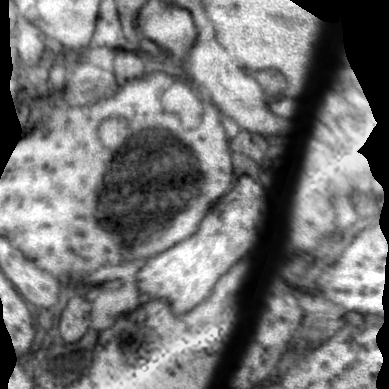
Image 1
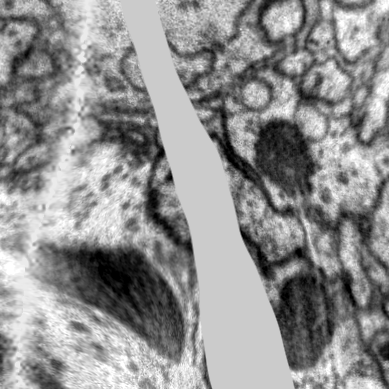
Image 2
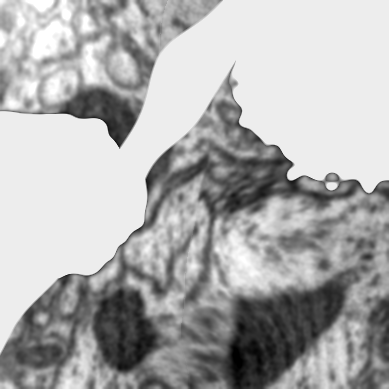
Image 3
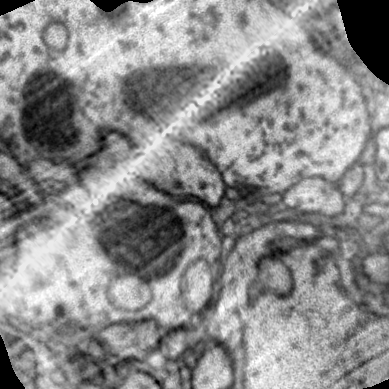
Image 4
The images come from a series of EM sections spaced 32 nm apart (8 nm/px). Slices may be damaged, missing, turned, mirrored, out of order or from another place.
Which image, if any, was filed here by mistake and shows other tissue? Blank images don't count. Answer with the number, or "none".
none

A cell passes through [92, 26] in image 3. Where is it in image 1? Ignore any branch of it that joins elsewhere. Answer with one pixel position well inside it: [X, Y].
[127, 66]

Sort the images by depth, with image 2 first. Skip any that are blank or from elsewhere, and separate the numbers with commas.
2, 3, 4, 1

